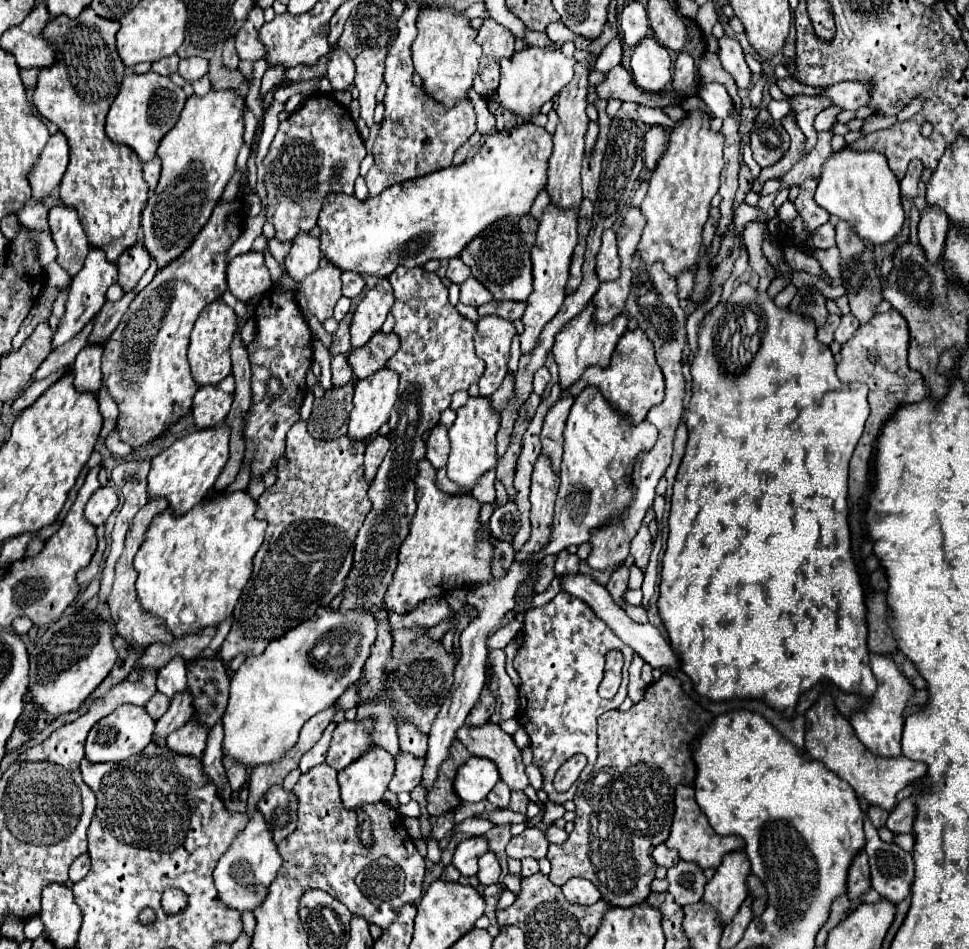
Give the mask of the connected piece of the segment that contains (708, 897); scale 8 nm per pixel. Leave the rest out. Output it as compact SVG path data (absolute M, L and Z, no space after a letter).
M745 851L727 853L721 865L715 869L713 879L705 885L705 901L719 913L721 923L733 919L741 903L747 897L747 877L751 875L751 865Z

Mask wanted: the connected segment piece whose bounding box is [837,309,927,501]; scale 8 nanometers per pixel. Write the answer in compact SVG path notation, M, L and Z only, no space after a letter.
M887 311L881 315L875 315L869 323L857 329L857 333L841 345L843 359L837 365L837 375L841 381L861 381L869 387L869 419L865 423L865 431L853 451L853 457L849 461L849 495L853 501L861 501L869 493L869 461L873 453L875 439L883 427L883 423L897 411L897 407L913 401L921 401L927 395L927 389L923 385L921 373L909 369L907 365L907 349L909 349L909 329L907 321L895 311Z

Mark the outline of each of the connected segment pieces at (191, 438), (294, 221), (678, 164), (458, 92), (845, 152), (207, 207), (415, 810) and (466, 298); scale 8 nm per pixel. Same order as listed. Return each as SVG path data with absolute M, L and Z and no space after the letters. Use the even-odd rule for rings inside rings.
M221 423L217 427L199 429L177 439L171 447L163 449L159 455L151 459L147 495L167 497L175 515L187 513L191 507L195 507L199 501L203 501L211 493L219 473L223 471L229 459L229 437L231 437L229 425Z
M313 95L301 107L279 123L279 131L265 157L265 187L269 193L267 221L275 225L279 241L291 241L299 231L317 225L317 215L329 191L353 195L353 183L359 177L359 163L367 155L363 139L345 107L333 97ZM341 165L343 175L333 177L333 169Z
M693 109L687 111L681 121L677 121L669 135L667 149L649 179L649 191L641 203L647 225L637 251L647 265L661 261L665 271L673 277L695 267L701 251L701 231L707 221L709 205L713 195L719 191L725 137L711 129L711 119L711 115Z
M423 5L417 17L417 37L411 45L415 71L423 77L423 89L445 107L453 107L457 101L467 99L467 89L473 85L473 77L479 69L481 47L475 41L477 31L469 19L453 7Z
M849 145L831 153L821 167L815 201L831 215L845 219L857 235L871 245L883 245L901 233L905 213L899 195L899 181L885 157L875 151L855 151Z
M209 91L205 97L193 95L187 99L175 127L161 139L157 149L161 177L141 213L143 243L159 269L193 243L221 199L243 145L243 105L245 99L233 91Z
M411 800L407 805L399 805L396 808L397 813L402 817L414 817L418 818L420 813L420 808L417 802Z
M469 277L463 285L461 285L461 295L459 295L459 301L465 303L465 305L471 305L471 307L479 307L479 305L485 305L489 303L493 297L491 293L479 283L475 281L473 277Z

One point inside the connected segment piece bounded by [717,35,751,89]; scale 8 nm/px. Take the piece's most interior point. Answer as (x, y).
(730, 53)

